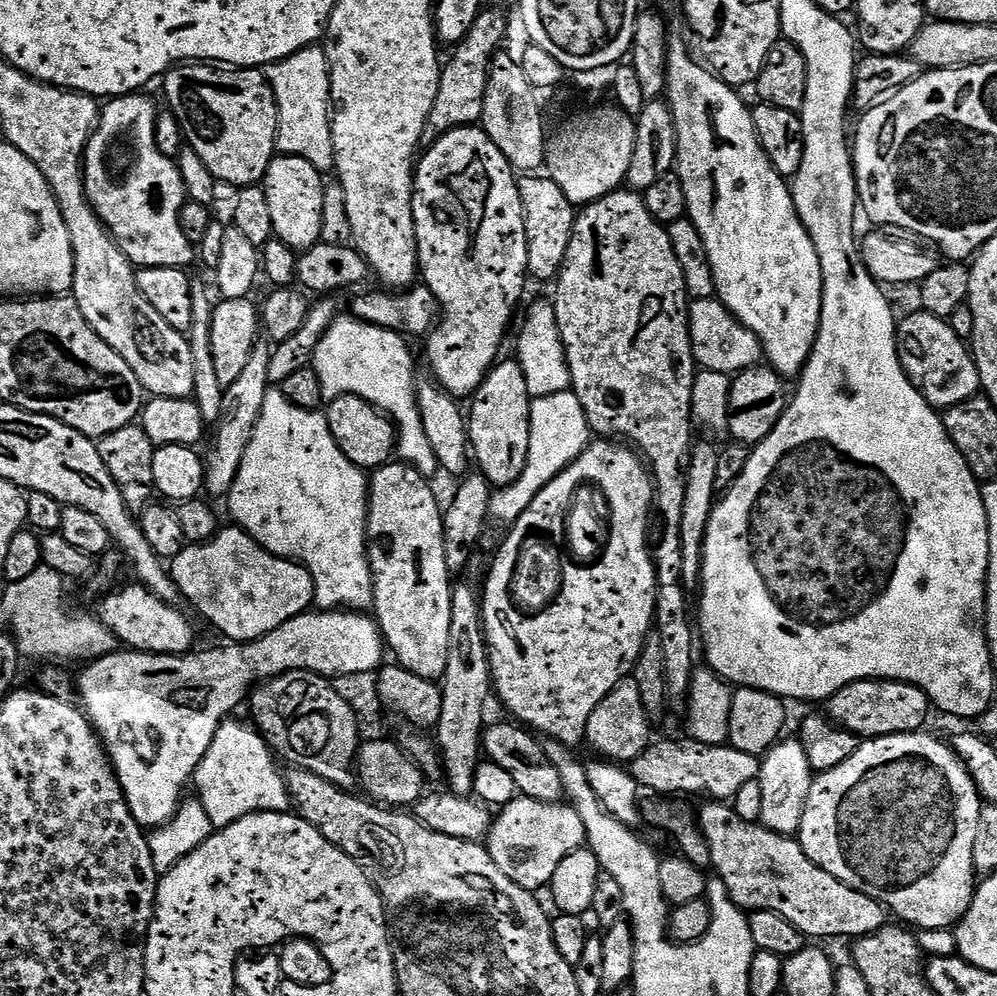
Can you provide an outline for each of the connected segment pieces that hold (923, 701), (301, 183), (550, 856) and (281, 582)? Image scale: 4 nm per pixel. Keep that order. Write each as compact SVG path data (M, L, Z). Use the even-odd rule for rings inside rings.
M859 680L848 684L826 702L827 715L842 727L863 739L892 736L894 733L919 731L928 716L930 701L923 690L900 681Z
M273 156L266 170L262 187L266 202L270 202L270 218L275 239L286 242L286 246L303 250L321 243L322 234L322 198L326 187L325 177L317 168L310 166L306 158Z
M517 795L495 813L486 847L498 870L506 874L510 883L536 894L539 888L547 889L551 885L554 870L558 870L562 858L585 847L587 839L582 818L578 818L576 811L567 803L547 804L529 796Z
M239 526L221 527L212 540L205 544L188 544L170 562L170 575L181 597L189 600L218 631L232 642L261 640L270 630L278 630L282 622L290 622L294 617L313 607L316 598L316 586L312 575L302 564L294 560L285 560L267 552L251 534Z

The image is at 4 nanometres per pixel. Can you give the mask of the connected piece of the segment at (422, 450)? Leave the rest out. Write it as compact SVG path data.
M340 314L318 344L312 364L320 379L325 401L339 396L357 396L379 408L396 425L399 459L432 478L437 475L438 465L434 446L430 446L426 429L422 427L422 414L416 401L418 375L407 342L401 333L367 324L351 314Z

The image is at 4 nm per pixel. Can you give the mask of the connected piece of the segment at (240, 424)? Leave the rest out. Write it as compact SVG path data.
M257 342L250 354L250 362L246 362L246 370L242 370L242 375L230 387L224 389L222 418L215 427L216 442L212 446L212 457L207 457L204 470L204 492L209 497L227 497L234 486L236 475L242 466L242 458L250 446L250 438L254 434L256 423L262 414L262 406L266 402L266 394L270 387L268 379L272 350L271 343Z

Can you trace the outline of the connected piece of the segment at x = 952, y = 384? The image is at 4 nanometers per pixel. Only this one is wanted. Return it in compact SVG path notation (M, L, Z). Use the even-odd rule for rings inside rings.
M915 310L896 326L896 353L910 382L937 410L953 408L981 391L978 366L969 345L954 334L948 320L923 310Z

